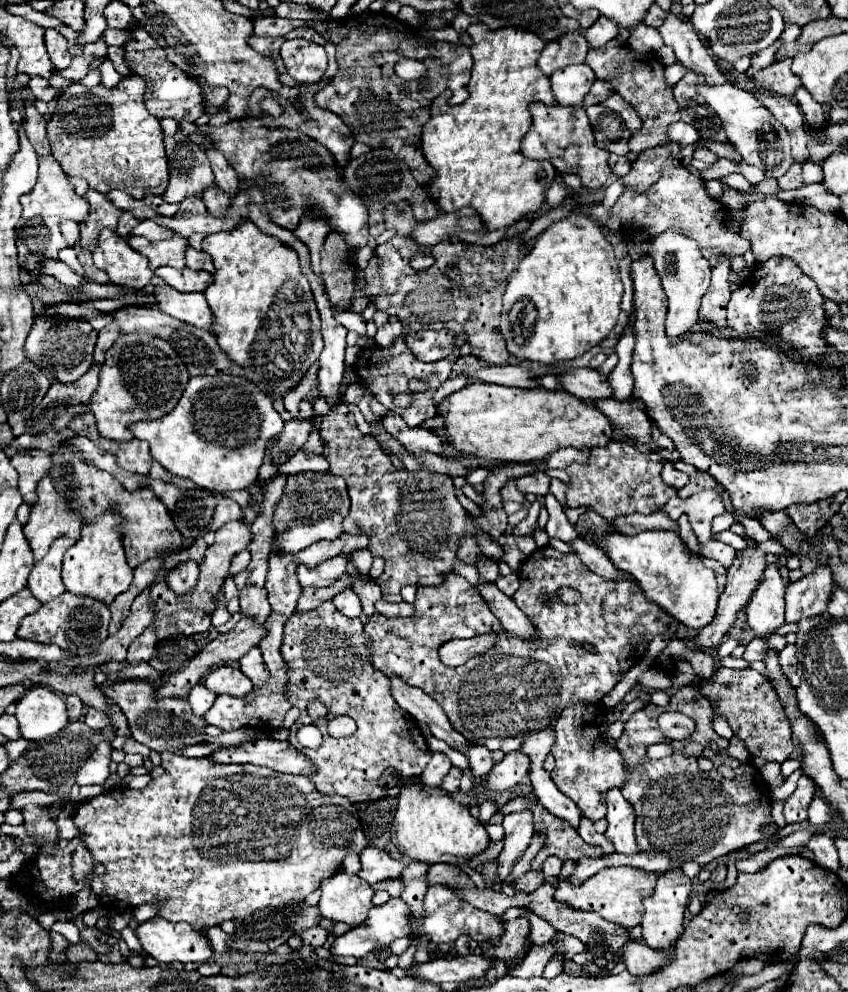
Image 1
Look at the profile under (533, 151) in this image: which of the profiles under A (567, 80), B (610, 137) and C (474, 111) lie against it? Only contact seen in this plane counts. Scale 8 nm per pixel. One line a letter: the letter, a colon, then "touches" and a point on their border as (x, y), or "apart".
A: touches (568, 105)
B: touches (593, 133)
C: touches (527, 132)

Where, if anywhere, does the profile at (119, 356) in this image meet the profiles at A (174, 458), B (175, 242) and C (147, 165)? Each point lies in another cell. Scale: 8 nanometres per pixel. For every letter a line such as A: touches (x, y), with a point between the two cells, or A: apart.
A: touches (162, 416)
B: apart
C: apart

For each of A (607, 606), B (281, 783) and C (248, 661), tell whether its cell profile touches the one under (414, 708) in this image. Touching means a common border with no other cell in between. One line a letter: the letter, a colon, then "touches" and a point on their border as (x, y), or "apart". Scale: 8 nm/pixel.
A: touches (437, 704)
B: apart
C: apart

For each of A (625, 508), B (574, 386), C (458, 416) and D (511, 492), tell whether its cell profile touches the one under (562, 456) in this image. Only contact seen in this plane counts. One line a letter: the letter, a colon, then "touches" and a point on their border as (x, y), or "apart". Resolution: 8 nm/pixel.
A: touches (580, 462)
B: apart
C: touches (566, 447)
D: apart

